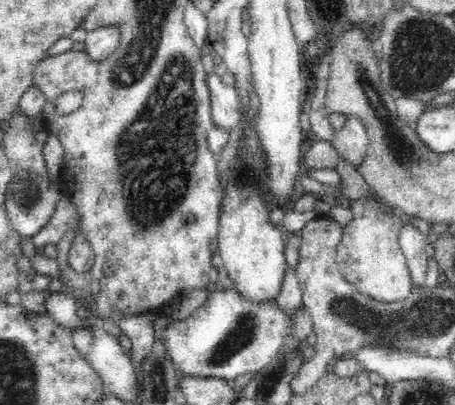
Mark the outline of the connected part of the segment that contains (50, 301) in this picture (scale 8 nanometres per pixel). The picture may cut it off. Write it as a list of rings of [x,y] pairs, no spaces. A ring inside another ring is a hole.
[[[62,290],[57,294],[46,297],[46,300],[46,313],[54,321],[69,330],[83,328],[84,321],[82,319],[84,314],[79,311],[78,304],[72,295]]]

